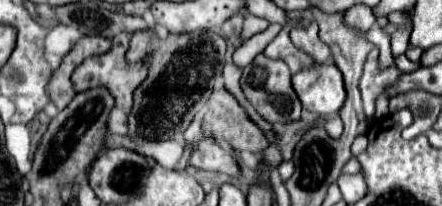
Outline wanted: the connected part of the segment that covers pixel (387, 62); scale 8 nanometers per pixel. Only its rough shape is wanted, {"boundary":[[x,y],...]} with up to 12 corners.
{"boundary":[[380,27],[364,33],[380,49],[382,67],[394,67],[390,35]]}

